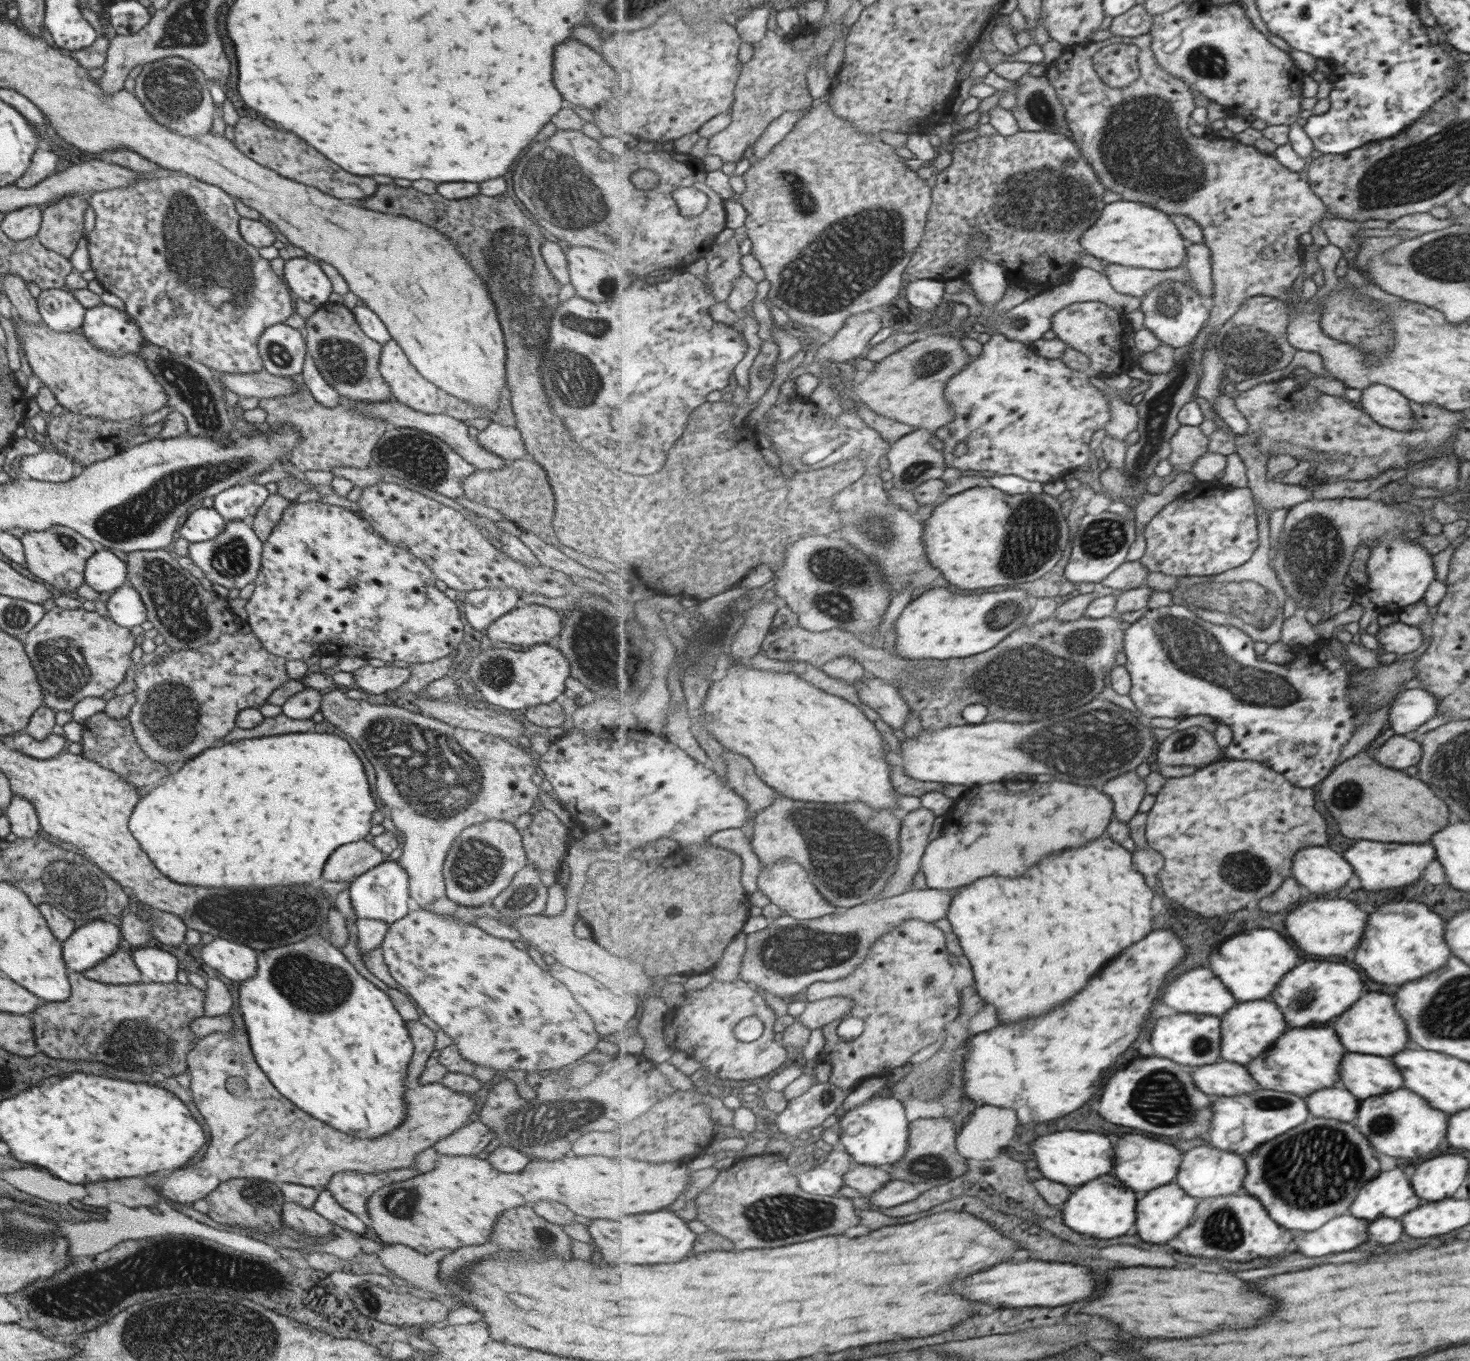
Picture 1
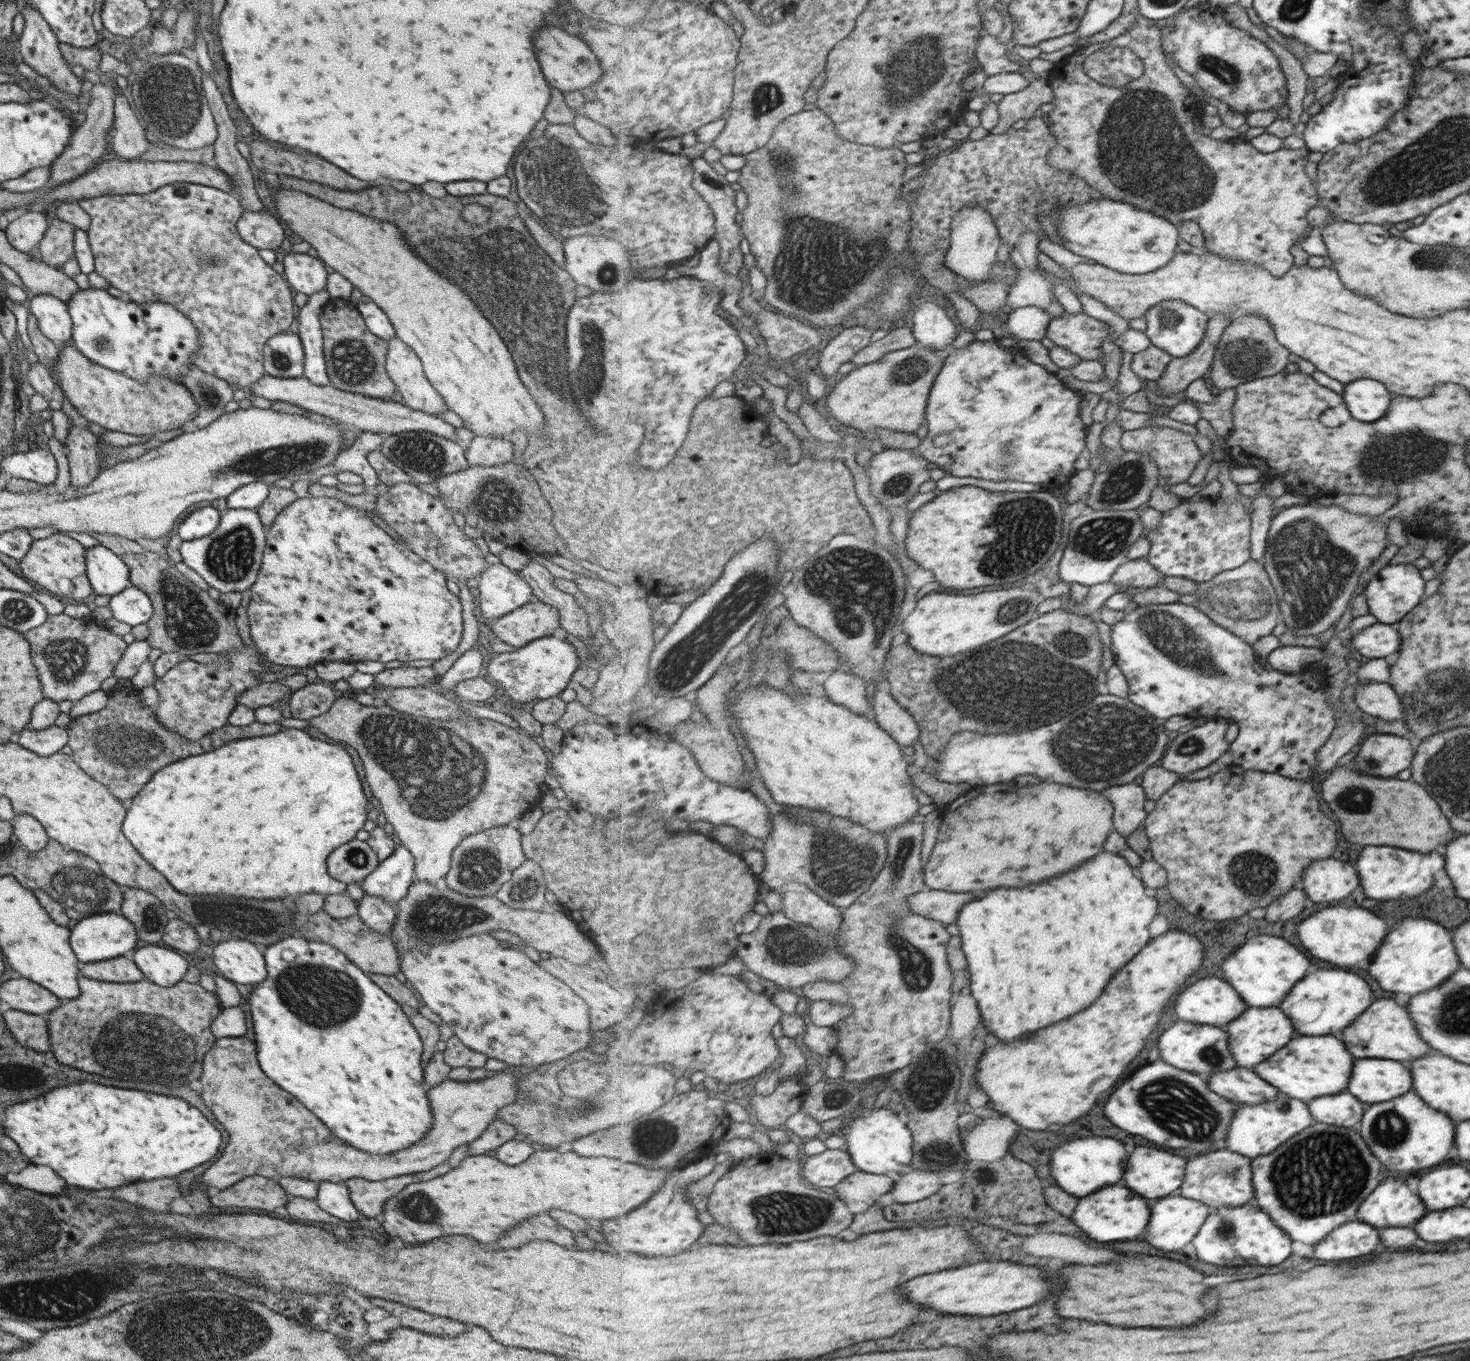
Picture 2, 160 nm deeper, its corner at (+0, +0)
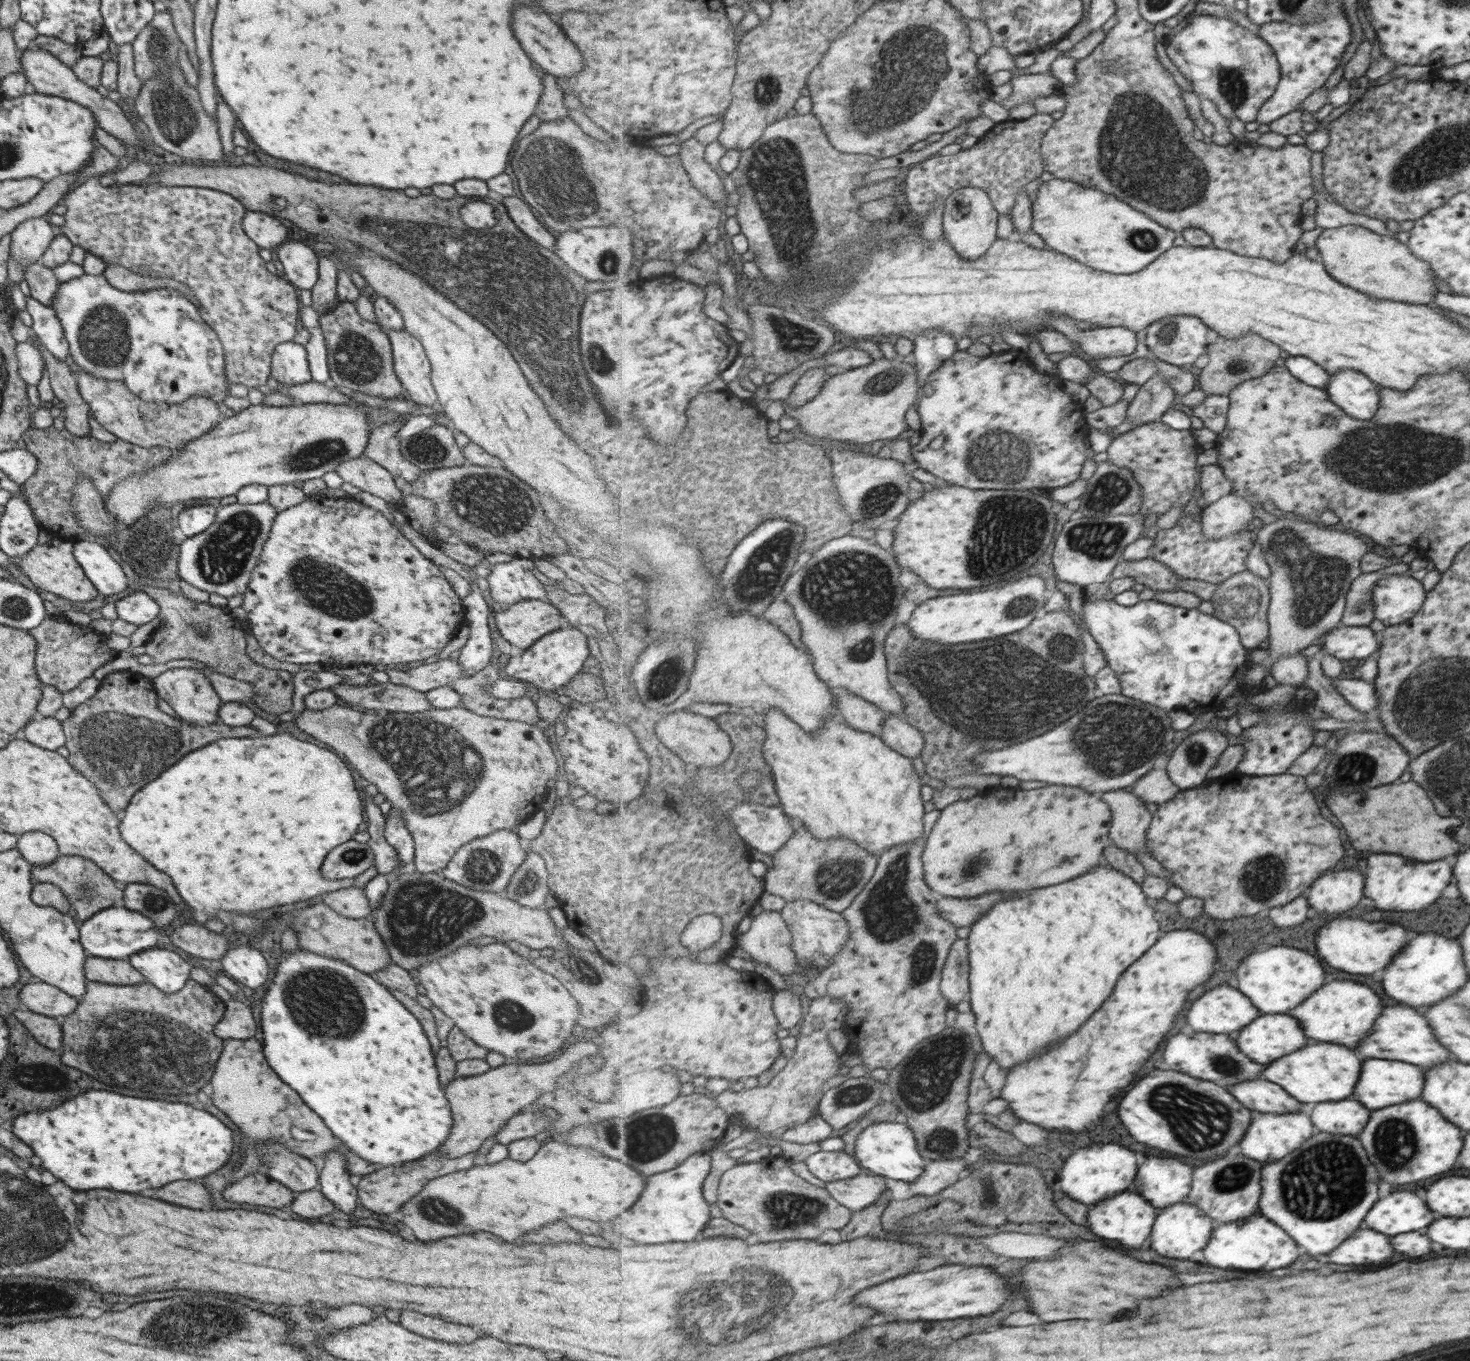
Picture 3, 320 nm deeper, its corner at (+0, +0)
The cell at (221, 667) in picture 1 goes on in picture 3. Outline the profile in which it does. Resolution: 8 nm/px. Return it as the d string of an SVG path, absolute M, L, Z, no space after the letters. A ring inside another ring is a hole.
M193 668L163 669L158 675L154 675L151 684L154 686L156 696L167 702L183 722L193 722L196 725L211 725L217 722L220 698L201 670Z

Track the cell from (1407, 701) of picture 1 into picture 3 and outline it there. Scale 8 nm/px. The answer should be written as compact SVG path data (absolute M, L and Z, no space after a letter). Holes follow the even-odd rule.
M1348 676L1345 679L1330 677L1330 684L1353 708L1370 716L1373 715L1378 702L1376 702L1376 692L1372 682Z

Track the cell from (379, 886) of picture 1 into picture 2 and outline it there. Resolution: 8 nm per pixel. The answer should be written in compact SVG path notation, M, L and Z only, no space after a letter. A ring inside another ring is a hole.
M397 846L389 857L378 862L376 869L367 874L359 886L364 895L382 898L387 906L395 908L414 881L413 864L411 854L403 846Z

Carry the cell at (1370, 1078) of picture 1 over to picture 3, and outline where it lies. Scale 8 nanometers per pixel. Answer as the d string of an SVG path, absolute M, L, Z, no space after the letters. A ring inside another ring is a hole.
M1375 1058L1375 1060L1365 1060L1361 1064L1361 1074L1359 1074L1357 1086L1353 1090L1353 1100L1361 1100L1361 1104L1365 1104L1365 1108L1377 1110L1383 1106L1415 1100L1415 1098L1419 1098L1421 1088L1423 1088L1423 1072L1417 1066L1397 1062L1397 1060L1387 1062L1387 1060Z

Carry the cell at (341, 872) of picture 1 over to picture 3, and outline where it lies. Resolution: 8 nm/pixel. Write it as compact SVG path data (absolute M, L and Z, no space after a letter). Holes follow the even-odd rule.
M350 839L325 856L321 864L321 876L325 880L355 878L368 869L372 862L373 854L369 845Z

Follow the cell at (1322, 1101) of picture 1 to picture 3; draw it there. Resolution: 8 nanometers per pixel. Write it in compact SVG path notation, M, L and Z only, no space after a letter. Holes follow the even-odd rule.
M1339 1100L1337 1104L1315 1104L1313 1126L1319 1132L1355 1136L1369 1118L1369 1110L1355 1100Z

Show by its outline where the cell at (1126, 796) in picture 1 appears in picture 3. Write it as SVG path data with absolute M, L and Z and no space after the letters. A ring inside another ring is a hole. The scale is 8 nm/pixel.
M1123 789L1100 796L1112 810L1112 844L1135 856L1150 852L1147 838L1154 815L1140 796Z

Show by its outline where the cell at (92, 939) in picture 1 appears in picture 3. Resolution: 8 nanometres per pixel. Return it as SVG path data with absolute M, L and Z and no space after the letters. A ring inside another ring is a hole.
M118 905L101 910L92 914L87 920L83 920L79 926L78 935L86 956L119 960L157 946L157 942L163 940L163 936L171 934L175 927L175 922L171 922L160 929L154 929L150 917Z

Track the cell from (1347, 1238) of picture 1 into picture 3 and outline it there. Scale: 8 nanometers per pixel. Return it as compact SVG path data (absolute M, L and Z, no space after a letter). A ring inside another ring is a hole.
M1361 1230L1353 1240L1345 1240L1337 1252L1333 1252L1331 1262L1333 1264L1381 1264L1393 1254L1393 1248L1389 1246L1387 1236L1373 1232L1373 1230Z

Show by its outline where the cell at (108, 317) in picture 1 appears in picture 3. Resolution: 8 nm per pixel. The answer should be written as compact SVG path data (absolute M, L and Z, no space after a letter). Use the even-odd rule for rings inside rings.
M85 274L66 280L60 283L53 295L50 307L53 309L66 343L68 344L68 362L76 371L83 371L91 375L93 379L105 379L105 381L119 381L125 384L125 389L131 395L145 401L145 403L165 403L165 405L181 405L189 397L205 397L215 399L223 394L227 395L228 384L225 380L225 370L223 370L224 352L216 332L201 318L198 308L193 305L186 296L181 296L180 292L174 288L158 288L144 291L119 291L111 287L101 274Z

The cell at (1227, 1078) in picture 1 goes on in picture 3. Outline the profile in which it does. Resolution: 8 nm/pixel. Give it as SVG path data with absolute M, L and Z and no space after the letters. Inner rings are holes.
M1246 1080L1229 1086L1229 1090L1241 1104L1252 1111L1287 1114L1301 1110L1301 1104L1297 1100L1283 1092L1279 1084L1271 1084L1269 1080Z

